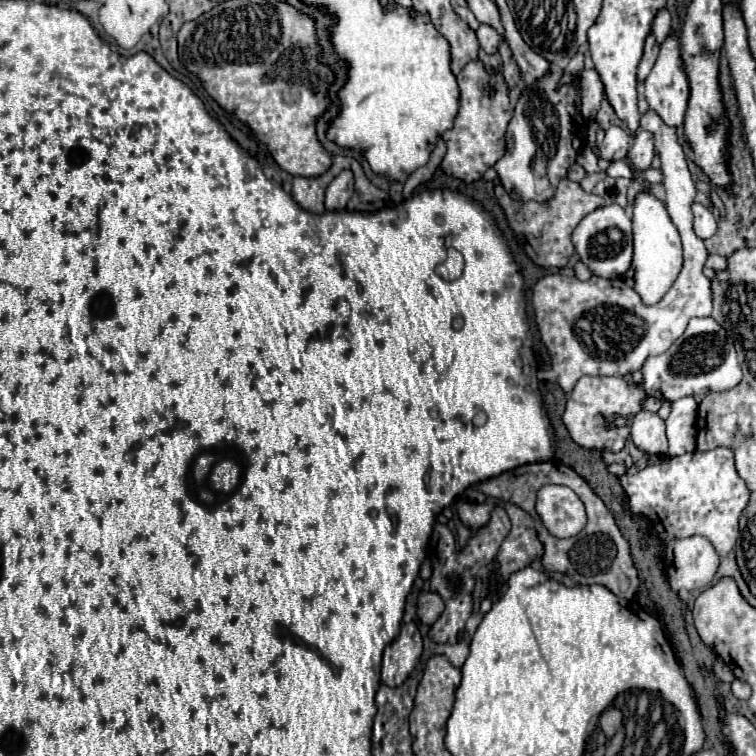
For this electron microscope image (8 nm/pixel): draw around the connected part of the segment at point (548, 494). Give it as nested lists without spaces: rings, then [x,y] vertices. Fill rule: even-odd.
[[[545,486],[537,492],[537,514],[557,538],[571,538],[583,530],[587,516],[579,496],[565,486]]]

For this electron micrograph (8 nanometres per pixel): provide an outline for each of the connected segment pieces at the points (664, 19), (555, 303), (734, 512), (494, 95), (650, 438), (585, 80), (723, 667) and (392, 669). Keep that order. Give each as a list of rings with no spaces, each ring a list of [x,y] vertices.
[[[661,10],[653,22],[653,36],[657,36],[657,44],[661,44],[665,36],[669,36],[669,28],[671,28],[671,16],[667,10]]]
[[[651,108],[641,116],[641,128],[653,134],[655,148],[661,156],[661,172],[665,176],[663,186],[667,192],[667,212],[681,234],[685,264],[667,296],[653,306],[643,306],[637,292],[629,288],[623,280],[619,282],[591,276],[587,282],[581,282],[575,276],[557,273],[545,276],[535,284],[535,320],[553,364],[550,369],[539,370],[537,378],[557,384],[565,392],[569,392],[585,374],[629,376],[631,372],[641,370],[647,356],[657,356],[669,350],[669,346],[685,332],[687,322],[693,316],[711,316],[713,310],[711,280],[703,274],[707,250],[703,240],[697,238],[693,232],[691,204],[697,190],[689,174],[683,150],[677,144],[675,130],[665,126],[665,122]]]
[[[725,446],[709,452],[695,450],[673,456],[637,474],[625,474],[621,476],[621,486],[631,512],[647,516],[653,524],[659,520],[661,530],[669,534],[669,538],[705,536],[719,556],[733,550],[739,536],[739,516],[749,504],[749,490],[735,470],[733,450]]]
[[[479,60],[469,62],[461,70],[457,84],[461,90],[461,104],[453,128],[443,134],[447,154],[441,162],[441,170],[463,182],[475,182],[481,180],[485,170],[495,166],[495,162],[505,154],[505,130],[513,116],[513,108],[509,106],[503,78],[491,74],[491,70],[487,70]]]
[[[647,410],[639,412],[631,424],[631,440],[645,454],[669,456],[665,422],[659,418],[659,414],[653,414]]]
[[[583,70],[577,82],[579,110],[585,120],[593,120],[603,100],[603,82],[595,70]]]
[[[721,658],[715,660],[715,664],[713,664],[713,674],[715,674],[715,678],[721,680],[721,682],[733,682],[733,680],[735,680],[731,668],[729,668]]]
[[[415,622],[403,624],[399,638],[385,648],[381,668],[383,684],[387,684],[389,688],[401,686],[417,666],[421,652],[423,652],[423,640],[417,624]]]

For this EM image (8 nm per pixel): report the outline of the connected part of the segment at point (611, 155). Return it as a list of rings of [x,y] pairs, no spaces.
[[[611,126],[607,132],[605,132],[605,140],[601,144],[599,150],[595,150],[597,158],[603,158],[607,162],[615,162],[615,160],[621,160],[625,158],[629,152],[629,136],[623,128],[619,126]]]

